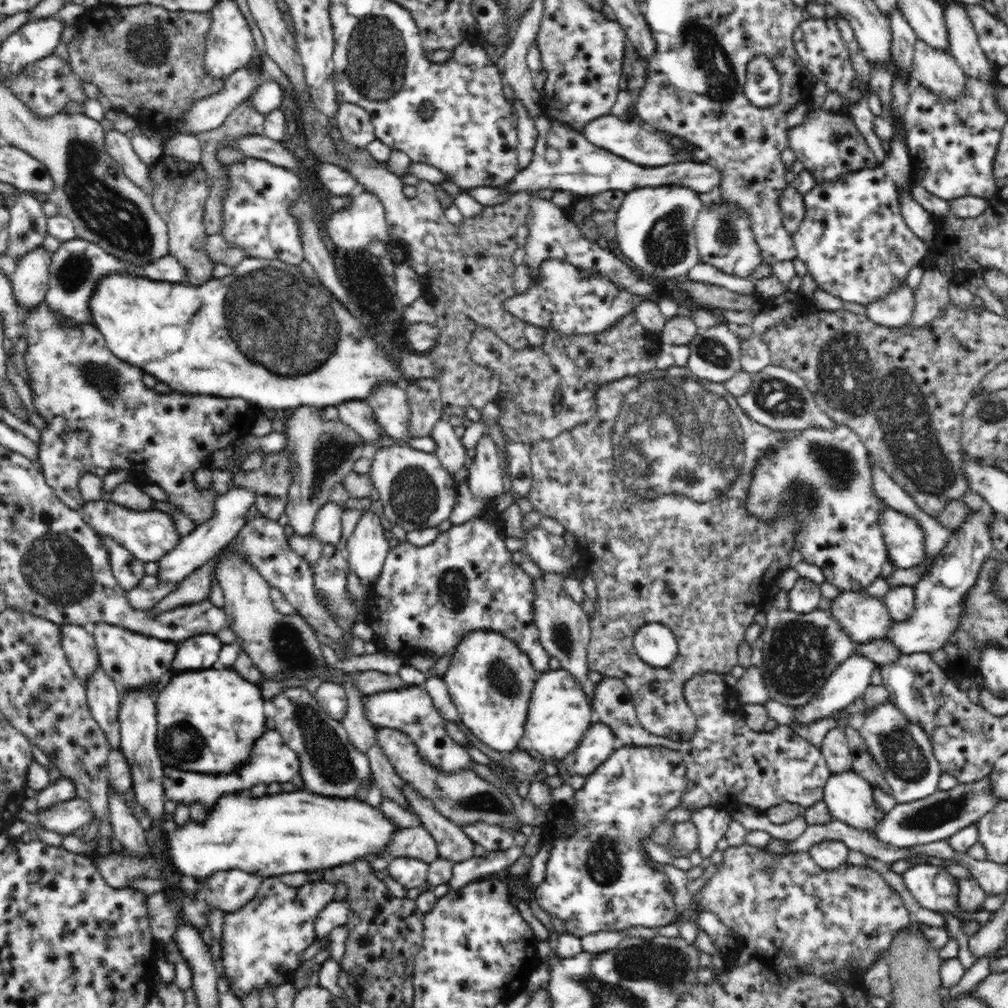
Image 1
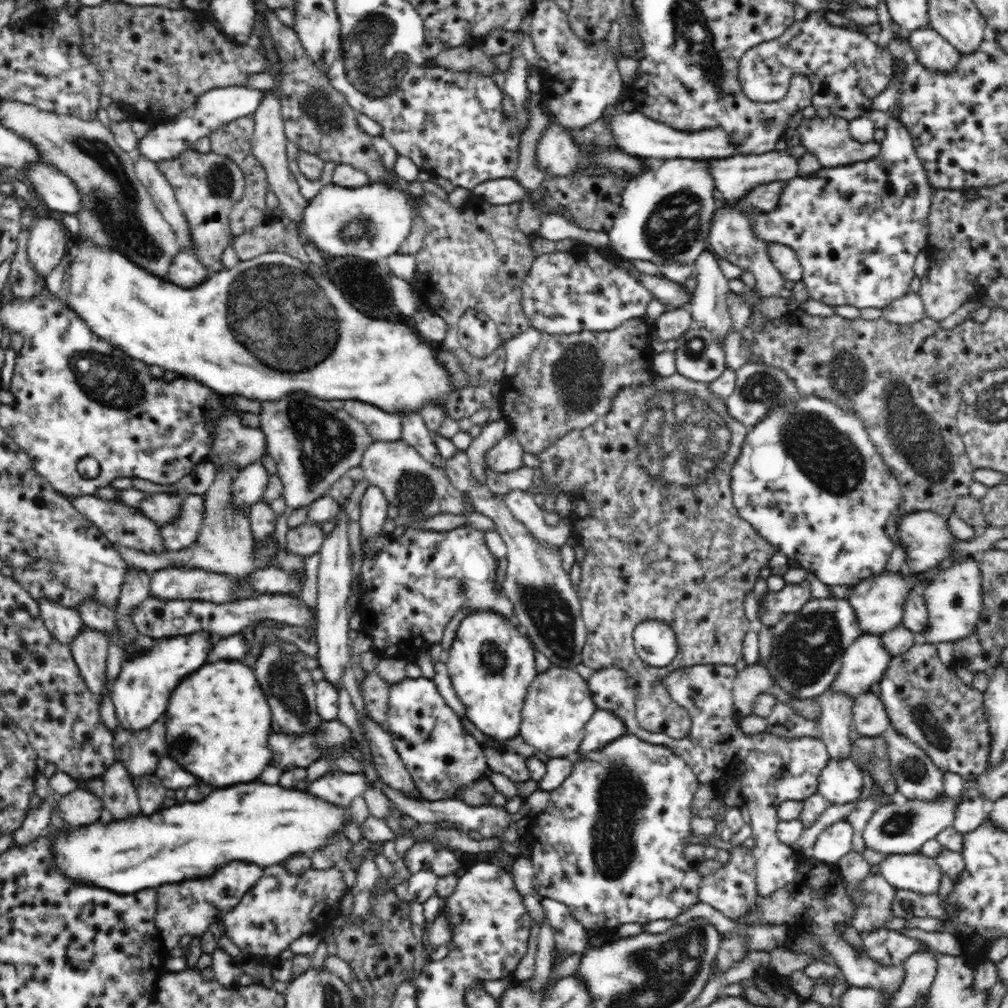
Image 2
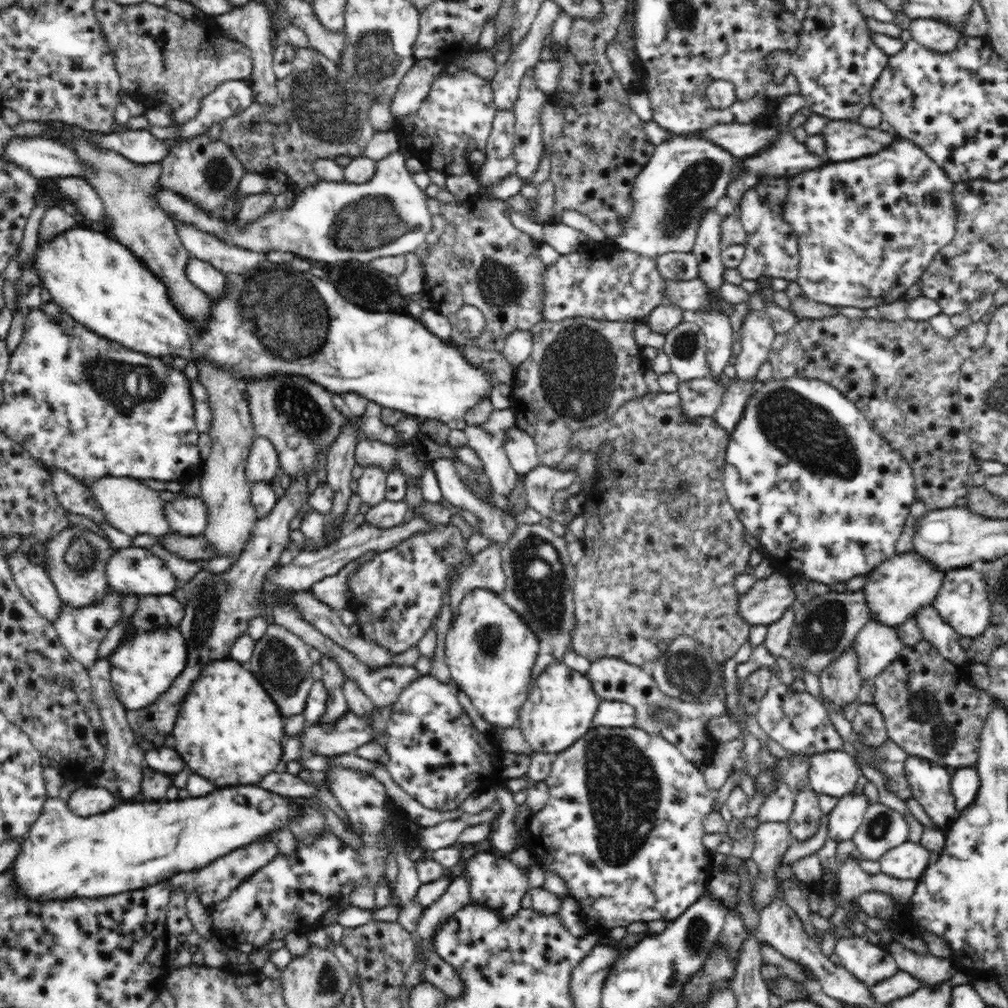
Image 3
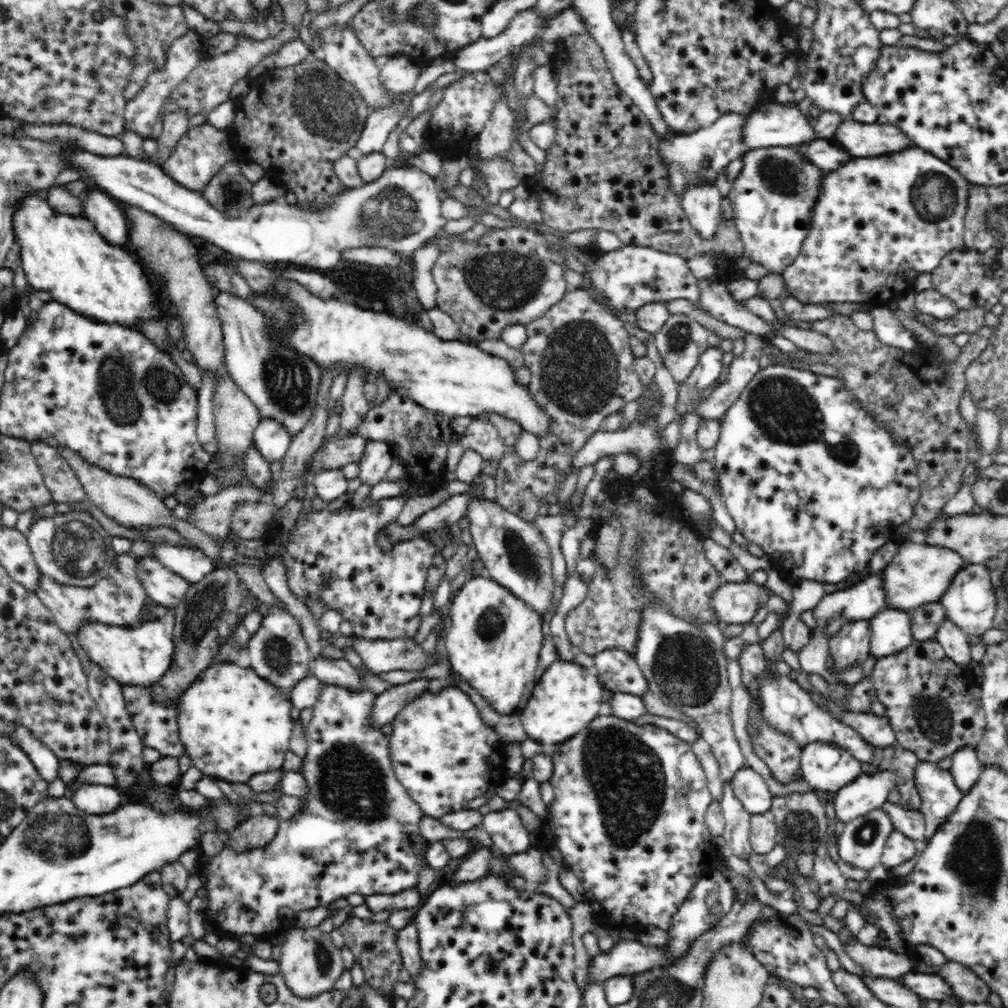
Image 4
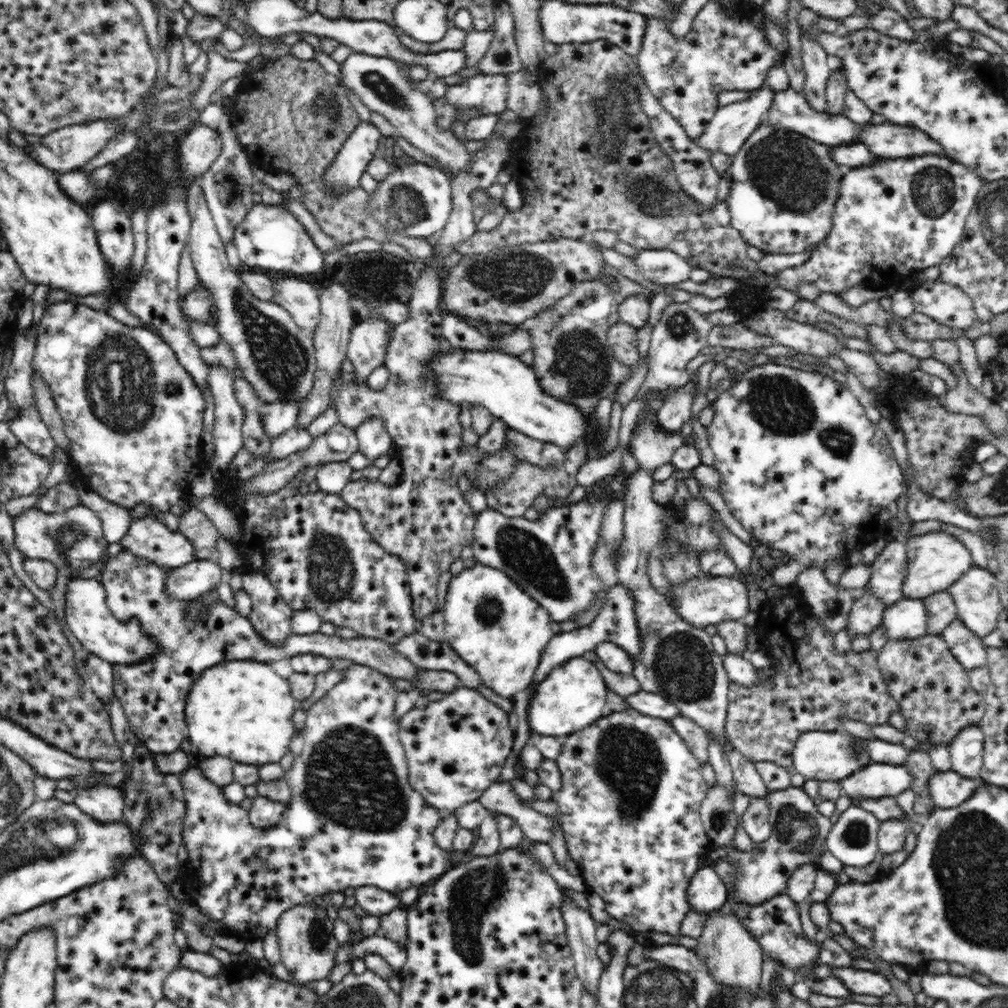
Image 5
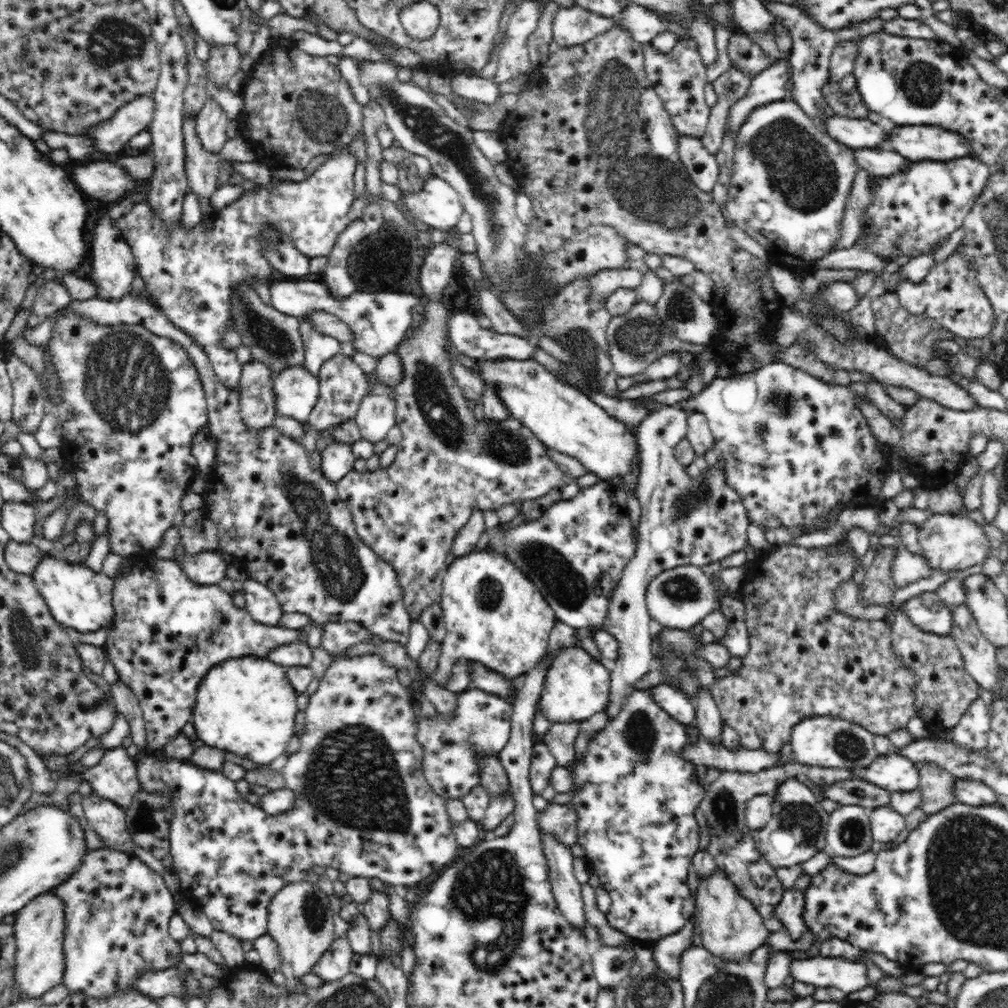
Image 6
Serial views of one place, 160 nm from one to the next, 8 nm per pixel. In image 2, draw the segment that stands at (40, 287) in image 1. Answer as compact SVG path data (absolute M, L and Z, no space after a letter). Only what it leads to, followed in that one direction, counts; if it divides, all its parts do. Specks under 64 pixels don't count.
M52 217L37 219L30 231L26 252L29 265L42 278L46 278L64 256L70 234L59 220Z

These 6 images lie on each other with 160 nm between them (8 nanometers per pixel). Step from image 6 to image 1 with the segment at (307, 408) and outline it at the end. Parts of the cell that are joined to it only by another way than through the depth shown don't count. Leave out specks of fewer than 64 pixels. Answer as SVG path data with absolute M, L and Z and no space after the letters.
M232 488L218 496L214 502L212 518L197 526L191 533L184 535L174 550L157 561L158 570L155 576L164 582L181 583L190 573L206 564L212 557L216 557L222 548L236 538L240 529L248 522L247 512L251 506L256 507L255 498L255 494L245 488Z

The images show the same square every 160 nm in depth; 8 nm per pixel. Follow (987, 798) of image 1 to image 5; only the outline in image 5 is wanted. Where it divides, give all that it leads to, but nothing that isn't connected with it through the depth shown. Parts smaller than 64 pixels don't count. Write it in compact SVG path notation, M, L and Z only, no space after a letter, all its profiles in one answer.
M848 804L837 822L832 824L824 848L843 865L864 868L874 862L878 854L879 824L874 814L858 805Z

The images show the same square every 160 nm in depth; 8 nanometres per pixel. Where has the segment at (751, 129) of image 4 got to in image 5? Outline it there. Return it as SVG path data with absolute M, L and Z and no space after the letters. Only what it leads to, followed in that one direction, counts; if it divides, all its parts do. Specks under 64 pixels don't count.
M791 88L782 90L774 95L772 106L764 118L773 126L774 130L787 130L787 132L796 132L802 136L807 136L810 140L818 144L826 144L830 147L841 144L859 142L860 131L864 128L862 124L852 122L846 115L832 116L826 111L818 112L810 108L808 101L803 93L796 93Z

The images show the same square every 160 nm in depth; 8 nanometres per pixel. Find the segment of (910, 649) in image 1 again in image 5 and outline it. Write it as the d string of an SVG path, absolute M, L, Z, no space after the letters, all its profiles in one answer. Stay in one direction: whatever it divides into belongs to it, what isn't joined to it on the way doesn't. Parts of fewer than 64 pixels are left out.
M978 566L970 567L950 586L948 591L954 599L957 618L976 636L988 636L998 626L998 616L1004 603L997 586L997 578L988 569Z

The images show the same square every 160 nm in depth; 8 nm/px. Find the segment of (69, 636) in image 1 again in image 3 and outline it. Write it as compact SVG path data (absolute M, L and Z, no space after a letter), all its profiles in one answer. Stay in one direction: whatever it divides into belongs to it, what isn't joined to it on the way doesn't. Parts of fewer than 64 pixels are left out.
M17 550L6 556L6 561L22 594L38 614L53 623L60 614L63 600L59 598L48 570L34 564L29 558L29 553L20 553Z

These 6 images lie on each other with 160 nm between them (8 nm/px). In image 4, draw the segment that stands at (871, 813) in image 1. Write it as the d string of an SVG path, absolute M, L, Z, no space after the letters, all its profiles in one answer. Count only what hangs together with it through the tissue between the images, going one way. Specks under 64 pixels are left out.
M812 742L801 748L800 769L813 790L835 794L862 774L861 762L835 744Z

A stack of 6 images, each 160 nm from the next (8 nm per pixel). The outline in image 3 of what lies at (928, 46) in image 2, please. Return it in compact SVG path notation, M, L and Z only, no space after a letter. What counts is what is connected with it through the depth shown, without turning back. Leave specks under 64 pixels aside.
M914 18L908 29L911 38L932 52L950 52L962 38L958 30L935 18Z

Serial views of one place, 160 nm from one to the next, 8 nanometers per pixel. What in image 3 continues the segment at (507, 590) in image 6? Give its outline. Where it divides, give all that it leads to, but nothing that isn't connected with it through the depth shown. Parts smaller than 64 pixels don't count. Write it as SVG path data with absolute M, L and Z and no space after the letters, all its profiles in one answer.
M476 588L466 593L460 606L456 608L445 640L446 664L452 681L456 683L456 689L468 695L480 717L491 723L494 728L518 726L534 753L558 754L591 730L602 700L594 693L590 680L586 675L562 662L551 663L533 680L532 669L536 664L540 647L537 636L498 593L485 588Z

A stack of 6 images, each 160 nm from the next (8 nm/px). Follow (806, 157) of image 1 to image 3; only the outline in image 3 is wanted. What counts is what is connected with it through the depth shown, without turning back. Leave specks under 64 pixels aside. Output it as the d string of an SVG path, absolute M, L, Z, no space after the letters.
M827 120L825 126L821 129L823 134L826 150L825 157L831 163L845 162L856 160L868 155L876 154L880 150L884 150L894 139L898 138L893 131L882 131L881 129L868 128L857 120L854 121L830 121Z

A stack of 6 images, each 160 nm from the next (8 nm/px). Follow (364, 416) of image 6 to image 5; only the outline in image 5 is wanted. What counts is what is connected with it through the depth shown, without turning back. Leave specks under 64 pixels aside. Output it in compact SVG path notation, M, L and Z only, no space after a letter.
M368 416L355 433L359 442L360 453L366 455L370 461L387 456L393 440L390 438L383 420L377 416Z

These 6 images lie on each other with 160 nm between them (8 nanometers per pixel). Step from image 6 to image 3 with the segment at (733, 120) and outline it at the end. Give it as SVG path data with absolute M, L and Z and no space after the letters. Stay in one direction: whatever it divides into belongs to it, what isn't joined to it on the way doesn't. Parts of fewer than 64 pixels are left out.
M673 135L666 142L658 144L655 146L652 158L634 182L634 190L632 190L634 208L630 220L625 222L624 232L620 236L608 238L608 242L617 250L630 251L654 259L672 252L691 253L696 243L700 221L709 211L715 209L720 198L727 196L736 159L737 157L703 136L684 138L683 135Z

